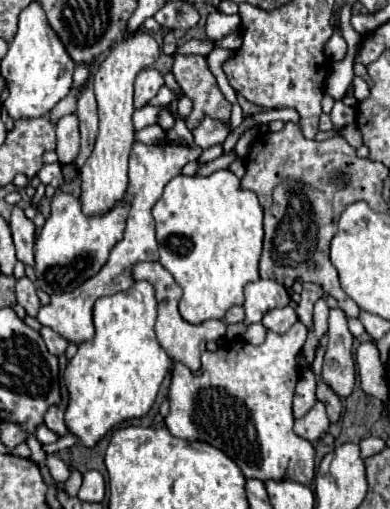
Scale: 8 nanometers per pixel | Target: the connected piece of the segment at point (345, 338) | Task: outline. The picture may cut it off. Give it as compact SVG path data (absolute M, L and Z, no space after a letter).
M332 309L328 317L328 347L324 353L322 381L330 385L330 389L338 397L348 397L356 385L356 367L352 357L354 337L348 331L346 315L342 309Z

